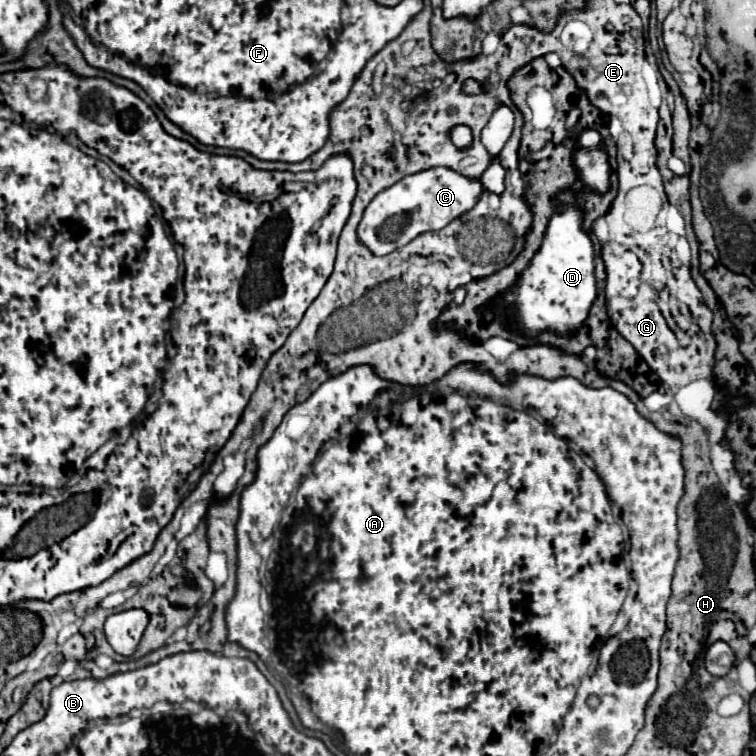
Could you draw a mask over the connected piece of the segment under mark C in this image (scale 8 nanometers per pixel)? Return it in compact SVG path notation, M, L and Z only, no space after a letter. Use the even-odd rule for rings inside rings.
M427 169L407 175L381 191L369 203L359 223L357 235L375 255L387 255L407 245L421 233L443 229L453 219L475 207L481 193L483 185L479 179L469 179L453 169Z

